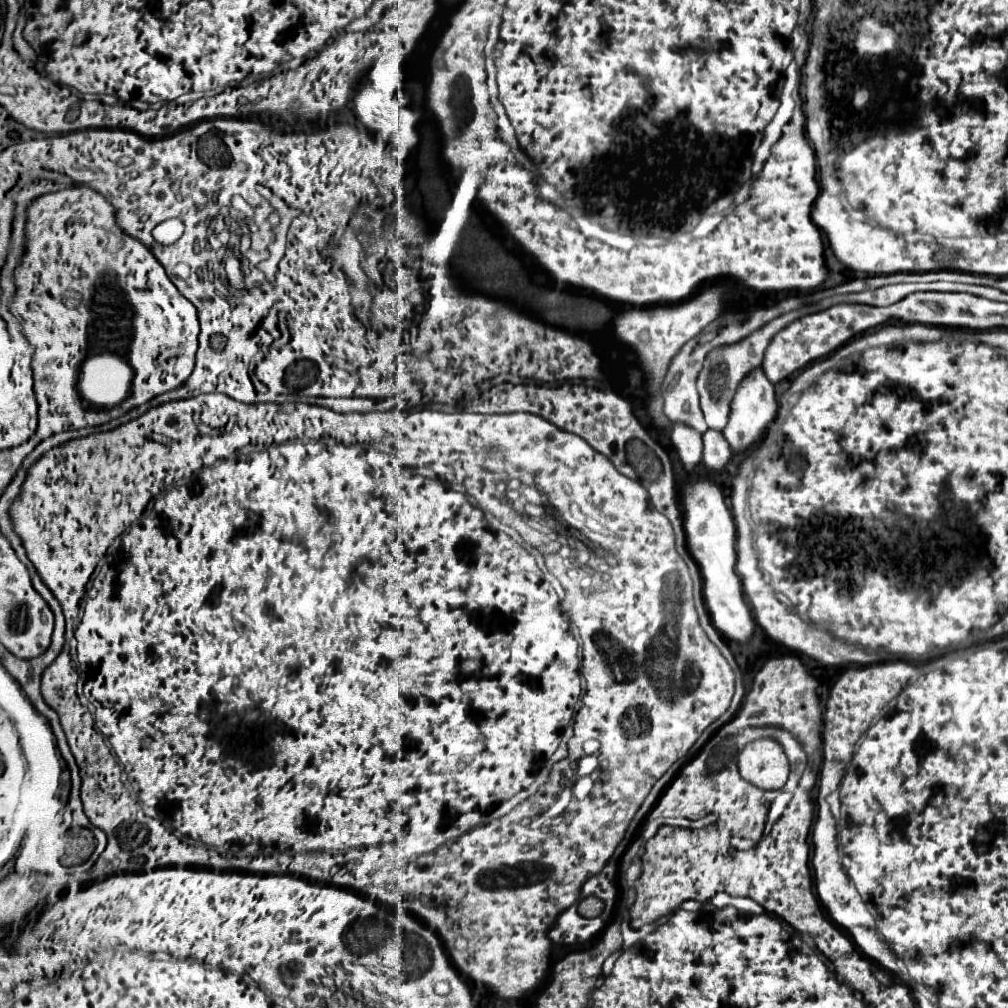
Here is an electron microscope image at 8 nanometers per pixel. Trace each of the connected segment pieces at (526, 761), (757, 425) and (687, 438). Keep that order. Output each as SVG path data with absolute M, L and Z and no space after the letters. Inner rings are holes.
M209 393L209 395L195 395L195 397L191 397L191 399L181 399L181 401L173 401L173 403L165 403L165 405L157 405L157 407L151 407L151 409L149 409L149 411L145 411L145 413L143 413L143 415L141 415L141 417L137 417L137 419L131 419L131 421L129 421L129 423L123 423L123 425L119 425L119 427L115 427L115 429L111 429L111 431L101 431L101 433L93 433L93 435L87 435L87 437L77 437L77 439L71 439L71 441L67 441L67 443L61 443L61 445L59 445L59 447L53 447L53 449L51 449L51 451L47 451L47 453L45 453L45 455L43 455L43 457L41 457L41 459L39 459L39 461L35 461L35 463L33 463L33 465L31 465L31 469L29 469L29 473L27 473L27 479L25 479L25 483L23 483L23 485L21 485L21 493L19 493L19 495L17 495L17 499L15 499L15 501L13 501L13 505L11 505L11 509L9 509L9 515L11 515L11 523L13 523L13 529L15 529L15 533L17 533L17 535L19 535L19 537L21 537L21 543L23 543L23 547L25 547L25 551L27 551L27 557L29 557L29 561L33 561L33 565L35 565L35 569L37 569L37 573L39 573L39 577L41 577L41 581L43 581L43 583L45 583L45 585L47 585L47 587L49 587L49 591L51 591L51 593L53 593L53 595L55 595L55 597L57 597L57 601L59 601L59 603L61 603L61 607L63 607L63 613L65 613L65 615L67 615L67 619L69 619L69 621L73 621L73 619L75 619L75 617L73 617L73 615L79 615L79 601L81 601L81 599L83 599L83 593L85 593L85 585L87 585L87 583L88 583L88 582L89 582L89 581L90 581L90 580L91 580L91 579L92 579L92 576L93 576L93 574L94 574L94 571L95 571L95 569L96 569L96 567L97 567L97 565L98 565L98 564L99 564L99 563L100 563L100 561L101 561L101 558L102 558L102 557L103 557L103 556L105 556L105 555L106 555L106 554L107 554L107 551L108 551L108 549L109 549L109 547L111 547L111 544L112 544L112 543L113 543L113 541L115 541L115 538L117 538L117 537L121 537L121 535L123 535L123 533L125 533L125 531L127 531L127 533L125 533L125 535L123 535L123 539L121 539L121 547L119 547L119 551L117 551L117 555L115 555L115 559L113 559L113 561L111 561L111 563L105 563L105 565L103 565L103 567L101 567L101 569L99 569L99 573L97 573L97 577L95 577L95 579L93 579L93 585L91 585L91 589L89 589L89 591L87 591L87 597L85 597L85 613L83 613L83 619L81 619L81 620L80 620L80 623L79 623L79 624L78 624L78 626L77 626L77 628L76 628L76 630L75 630L75 639L76 639L76 640L77 640L77 651L76 651L76 653L75 653L75 656L74 656L74 655L72 655L72 659L73 659L73 661L74 661L74 662L75 662L75 664L76 664L76 666L77 666L77 671L78 671L78 673L79 673L79 679L78 679L78 681L77 681L77 683L76 683L76 689L75 689L75 693L77 693L77 695L49 695L49 687L47 687L47 669L45 669L45 673L43 673L43 679L41 679L41 693L43 693L43 699L45 699L45 703L47 703L47 705L49 705L49 707L53 707L53 709L55 709L55 711L57 711L57 715L59 715L59 717L61 717L61 725L63 725L63 731L65 731L65 735L67 735L67 741L69 741L69 747L71 747L71 753L73 753L73 757L75 757L75 761L77 761L77 765L79 765L79 775L81 775L81 801L83 801L83 807L85 807L85 815L87 815L87 817L89 817L89 821L91 821L91 823L93 823L93 825L95 825L95 827L99 827L99 829L103 829L103 831L105 831L105 833L107 833L107 837L109 837L109 843L107 843L107 847L105 847L105 851L103 851L103 853L101 853L101 857L99 857L99 859L97 859L97 861L95 861L95 865L93 865L93 867L91 867L91 869L89 869L89 871L85 871L85 873L81 873L81 877L79 877L79 879L81 879L81 881L99 881L99 879L105 879L105 877L111 877L111 875L117 875L117 873L123 873L123 871L125 871L125 873L143 873L143 871L153 871L153 869L159 869L159 867L171 867L171 865L189 865L189 867L201 867L201 865L203 865L203 867L205 867L205 869L215 869L215 871L231 871L231 869L234 869L234 870L237 870L237 871L243 871L243 872L247 872L247 873L262 873L262 874L269 874L269 875L277 875L277 873L285 873L285 875L299 875L299 877L305 877L305 879L311 879L311 881L319 881L319 883L325 883L325 885L335 885L335 887L345 887L345 889L353 889L353 891L357 891L357 893L363 893L363 895L365 895L365 897L369 897L369 899L383 899L383 901L385 901L385 903L387 903L387 905L397 905L397 903L403 903L403 901L405 901L405 905L407 905L407 901L409 901L409 905L407 905L407 907L409 907L409 911L417 911L417 915L419 915L419 919L423 919L423 923L425 923L425 925L427 925L427 927L429 927L429 929L433 929L433 931L437 931L437 935L439 935L439 937L441 937L441 941L443 941L443 945L445 945L445 949L447 949L447 953L449 953L449 957L451 957L451 961L453 961L453 965L455 965L455 967L457 967L457 969L459 969L459 971L461 971L461 973L463 973L463 975L467 975L467 977L471 977L471 979L475 979L475 981L483 981L483 983L487 983L487 985L491 985L491 987L493 987L493 989L495 989L495 993L497 993L497 995L499 995L499 997L501 997L501 999L505 999L505 1001L513 1001L513 1000L518 1000L518 999L521 999L521 995L530 995L530 994L532 994L532 993L533 993L533 992L535 992L535 991L536 991L536 990L538 990L538 989L539 989L539 988L540 988L540 987L542 987L542 986L541 986L541 983L543 983L543 981L545 981L545 979L547 979L547 973L549 973L549 967L551 967L551 961L549 961L549 955L551 955L551 947L553 947L553 943L557 943L557 945L587 945L587 943L591 943L591 941L593 941L593 939L597 939L597 937L599 937L599 933L601 933L601 931L603 931L603 927L605 927L605 923L609 923L609 921L611 921L611 917L613 917L613 909L615 909L615 903L617 903L617 895L619 895L619 885L617 885L617 869L619 869L619 859L621 859L621 855L623 855L623 853L625 853L625 849L627 849L627 848L628 848L628 846L629 846L629 845L630 845L630 843L631 843L631 842L632 842L632 840L633 840L633 837L634 837L634 836L635 836L635 835L636 835L636 832L637 832L637 830L638 830L638 828L639 828L639 827L640 827L640 826L641 826L641 825L642 825L642 824L643 824L643 822L644 822L644 820L645 820L645 819L644 819L644 818L645 818L645 817L646 817L646 816L647 816L647 815L648 815L648 812L649 812L649 811L651 811L651 809L652 809L652 808L653 808L653 807L654 807L654 806L655 806L655 805L654 805L654 804L655 804L655 803L656 803L656 802L657 802L657 801L658 801L658 799L659 799L659 796L661 796L661 795L662 795L662 794L663 794L663 792L664 792L664 790L665 790L665 789L666 789L666 787L667 787L667 785L669 785L669 784L670 784L670 780L673 780L673 779L674 779L674 777L675 777L675 774L677 774L677 773L678 773L678 771L680 771L680 769L681 769L681 765L679 765L679 766L680 766L680 767L678 767L678 769L677 769L677 768L676 768L676 766L677 766L677 762L676 762L676 763L675 763L675 761L677 761L677 759L681 759L681 757L683 757L683 755L685 755L685 753L687 753L687 751L689 751L689 747L691 747L691 745L693 745L693 743L695 743L695 741L696 741L696 743L695 743L695 745L694 745L694 746L693 746L693 747L692 747L692 748L691 748L691 752L690 752L690 754L688 754L688 755L687 755L687 756L686 756L686 757L685 757L685 759L684 759L684 760L686 760L686 761L688 761L688 760L690 760L690 757L691 757L691 756L692 756L692 755L693 755L693 754L691 754L691 753L694 753L694 754L696 754L696 753L698 753L698 751L700 751L700 750L701 750L701 749L702 749L702 747L703 747L703 745L704 745L704 744L705 744L705 743L707 743L707 741L708 741L708 740L709 740L709 739L710 739L710 737L711 737L711 736L712 736L712 735L713 735L713 734L714 734L714 733L715 733L715 732L716 732L716 731L717 731L717 730L718 730L718 729L719 729L719 728L720 728L720 727L721 727L721 726L723 726L723 725L724 725L724 724L726 724L726 723L728 723L728 722L729 722L729 721L730 721L730 720L732 720L732 719L733 719L733 717L734 717L734 715L735 715L735 711L737 711L737 709L739 709L739 708L740 708L740 706L741 706L741 702L742 702L742 700L743 700L743 697L744 697L744 695L745 695L745 692L746 692L746 691L745 691L745 688L744 688L744 685L743 685L743 672L742 672L742 671L741 671L741 670L740 670L740 668L739 668L739 666L738 666L738 665L737 665L737 663L736 663L736 661L735 661L735 658L734 658L734 655L733 655L733 653L732 653L732 651L731 651L731 649L730 649L730 646L729 646L729 644L728 644L728 642L726 642L726 641L723 641L723 639L722 639L722 636L721 636L721 634L720 634L720 633L719 633L719 631L717 631L717 629L715 629L715 627L714 627L714 626L713 626L713 623L711 623L711 617L709 617L709 613L707 613L707 611L703 611L703 613L698 613L698 616L699 616L699 619L697 619L697 609L701 609L701 607L705 607L705 604L704 604L704 599L703 599L703 595L702 595L702 590L703 590L703 585L702 585L702 584L703 584L703 580L702 580L702 578L701 578L701 575L700 575L700 571L699 571L699 567L698 567L698 565L697 565L697 563L695 563L695 560L694 560L694 559L693 559L693 558L692 558L692 556L691 556L691 554L690 554L690 553L687 553L687 555L685 555L685 557L683 557L683 558L684 558L684 559L685 559L685 561L683 561L683 559L681 559L681 557L679 557L679 555L677 555L677 551L675 551L675 537L673 537L673 529L671 529L671 523L669 523L669 519L665 519L665 515L661 515L661 513L659 513L659 511L657 511L657 509L651 509L651 505L649 505L649 495L647 495L647 491L645 491L645 489L643 489L643 487L641 487L641 483L639 483L639 481L635 481L635 479L629 479L629 477L625 477L625 475L621 475L621 473L619 473L619 471L617 471L617 469L615 469L615 467L613 467L613 463L609 463L609 459L607 459L607 457L603 457L603 455L601 455L601 453L597 453L597 451L595 451L595 449L591 449L591 447L589 447L589 445L587 445L587 443L585 443L585 441L583 441L583 439L579 439L579 437L577 437L577 435L573 435L573 433L567 433L567 431L561 431L561 429L557 429L557 427L553 427L553 425L551 425L551 423L549 423L549 421L545 421L545 419L539 419L539 417L535 417L535 415L529 415L529 413L505 413L505 415L473 415L473 413L437 413L437 411L427 411L427 409L423 409L423 411L413 411L413 413L403 413L403 411L399 411L399 409L391 409L391 411L369 411L369 413L335 413L335 411L331 411L331 409L325 409L325 407L317 407L317 405L307 405L307 403L241 403L241 401L235 401L235 399L229 399L229 397L227 397L227 395L219 395L219 393ZM483 445L489 445L489 453L483 453ZM524 459L529 459L529 471L535 471L535 475L539 475L539 477L535 477L535 479L536 479L536 484L537 484L537 485L538 485L538 487L539 487L539 488L540 488L540 490L541 490L541 493L545 493L545 494L546 494L546 495L547 495L547 497L548 497L548 501L549 501L549 504L550 504L550 505L551 505L551 506L553 506L553 507L554 507L554 508L555 508L555 509L556 509L556 511L557 511L557 513L558 513L558 514L559 514L559 516L560 516L560 518L561 518L561 519L562 519L562 520L563 520L563 521L565 521L565 522L566 522L566 523L567 523L567 524L568 524L568 525L569 525L569 526L570 526L570 527L573 527L573 528L575 528L575 529L577 529L577 530L578 530L578 531L580 531L580 532L581 532L581 533L582 533L582 534L583 534L583 535L584 535L584 536L585 536L585 537L586 537L586 538L587 538L587 539L588 539L588 540L589 540L589 541L590 541L590 542L591 542L591 543L593 543L593 544L594 544L594 545L596 545L596 546L598 546L598 547L601 547L601 549L604 549L604 550L605 550L605 552L597 552L597 554L598 554L598 555L599 555L599 556L600 556L600 557L601 557L601 558L602 558L602 559L603 559L603 560L604 560L604 561L605 561L605 562L606 562L606 563L607 563L607 564L608 564L608 565L609 565L609 569L608 569L608 571L607 571L607 573L603 573L603 574L602 574L602 580L603 580L603 581L604 581L604 582L605 582L605 581L608 581L608 580L609 580L609 583L611 583L611 591L607 591L607 593L599 593L599 595L594 595L594 594L593 594L593 593L591 593L591 592L590 592L590 591L583 591L583 590L582 590L582 591L581 591L581 585L580 585L580 583L579 583L579 581L578 581L578 580L577 580L577 582L575 582L575 580L574 580L574 582L573 582L573 580L571 580L571 579L570 579L570 578L569 578L569 577L568 577L568 575L567 575L567 572L568 572L568 571L569 571L569 570L570 570L570 569L573 569L573 568L576 568L576 569L578 569L578 568L579 568L579 565L578 565L578 564L577 564L577 562L576 562L576 558L575 558L575 556L574 556L574 553L573 553L573 550L572 550L572 549L570 549L570 552L571 552L571 556L569 556L569 557L567 557L567 556L565 556L565 559L563 559L563 558L562 558L562 557L561 557L561 555L560 555L560 549L561 549L561 548L563 548L563 547L564 547L564 546L565 546L565 545L566 545L566 542L563 542L563 544L561 544L561 543L560 543L560 541L552 541L552 540L551 540L551 541L549 541L549 539L547 539L547 540L546 540L546 541L544 541L544 537L545 537L545 536L544 536L544 533L542 533L542 534L539 534L539 533L540 533L540 532L539 532L539 531L537 531L537 530L535 530L535 529L533 529L533 528L532 528L532 527L531 527L531 526L530 526L530 525L529 525L529 523L528 523L528 522L525 522L525 519L524 519L524 518L526 518L526 517L525 517L525 516L524 516L524 515L523 515L523 514L519 514L519 513L517 513L517 512L516 512L516 511L515 511L515 510L512 510L512 509L508 509L508 507L512 507L512 503L511 503L511 502L510 502L510 501L509 501L509 500L504 500L504 499L499 499L499 498L493 498L493 497L494 497L494 496L490 496L490 497L486 497L486 496L488 496L488 495L489 495L489 493L491 493L491 491L490 491L490 490L493 490L493 489L495 489L495 485L496 485L496 484L497 484L497 483L499 483L499 482L505 482L505 481L507 481L507 479L509 479L509 477L513 477L513 473L515 473L515 471L521 471L521 469L517 469L517 465L515 465L515 463L524 463L524 462L525 462L525 460L524 460ZM524 542L525 542L525 543L527 543L527 544L529 544L529 545L531 545L531 546L532 546L532 547L533 547L533 548L535 548L535 549L536 549L536 550L537 550L537 551L538 551L538 552L539 552L539 553L540 553L540 554L541 554L541 555L542 555L542 556L543 556L543 557L542 557L542 556L541 556L541 568L540 568L540 567L539 567L539 566L538 566L538 565L537 565L537 563L536 563L536 560L535 560L535 557L534 557L534 555L532 555L532 554L531 554L531 553L530 553L530 552L528 552L528 553L527 553L527 549L526 549L526 548L525 548L525 547L524 547ZM549 577L555 577L555 578L556 578L556 579L557 579L557 580L558 580L558 581L559 581L559 582L560 582L560 583L561 583L561 585L562 585L562 586L563 586L563 587L564 587L564 588L565 588L565 597L564 597L564 599L563 599L563 600L562 600L562 601L561 601L561 605L559 605L559 597L557 597L557 593L555 593L555 591L553 591L553 589L551 589L551 584L550 584L550 582L549 582L549 580L548 580L548 578L549 578ZM572 624L573 624L573 625L575 625L575 626L576 626L576 627L577 627L577 629L578 629L578 632L579 632L579 637L581 637L581 641L580 641L580 643L579 643L579 642L578 642L578 644L579 644L579 645L577 645L577 643L575 643L575 639L573 639L573 635L571 635L571 625L572 625ZM683 671L685 671L685 675L684 675L684 677L685 677L685 678L684 678L684 689L686 689L686 690L687 690L687 691L688 691L688 692L692 692L692 691L694 691L694 690L695 690L695 693L693 693L693 695L681 695L681 693L683 693L683 691L679 691L679 681L681 681L681 677L683 677ZM579 673L580 673L580 677L581 677L581 688L582 688L582 678L583 678L583 677L585 677L585 679L587 679L587 693L585 693L585 697L583 697L583 701L582 701L582 698L579 698ZM573 711L575 711L575 714L576 714L576 712L577 712L577 715L575 715L575 714L574 714L574 716L575 716L575 723L573 723L573 722L574 722L574 721L573 721L573 719L572 719L572 721L571 721L571 723L570 723L570 724L569 724L569 725L572 725L572 727L573 727L573 737L571 737L571 741L569 741L569 743L567 743L567 751L566 751L566 753L565 753L565 754L559 754L559 750L557 750L557 749L558 749L558 748L559 748L559 741L561 741L561 733L563 733L563 729L565 729L565 719L571 719L571 717L573 717ZM555 749L556 749L556 755L567 755L567 756L566 756L566 757L565 757L565 758L563 758L563 759L561 759L561 760L559 760L559 761L557 761L557 762L556 762L556 763L554 763L554 765L553 765L553 766L552 766L552 767L551 767L551 769L549 769L549 775L548 775L548 780L547 780L547 782L546 782L546 783L545 783L545 784L548 784L548 781L550 781L550 782L552 782L552 781L555 781L555 782L552 782L552 783L553 783L553 784L552 784L552 783L550 783L550 784L548 784L548 785L549 785L549 786L550 786L550 789L549 789L549 787L544 787L544 785L545 785L545 784L543 784L543 785L542 785L542 786L541 786L541 787L540 787L540 788L539 788L539 790L541 790L541 789L543 789L543 795L545 795L545 799L547 799L547 797L549 797L549 799L551 799L551 795L553 795L553 791L552 791L552 790L555 790L555 791L556 791L556 792L557 792L557 785L558 785L558 786L559 786L559 784L560 784L560 785L561 785L561 784L562 784L562 783L563 783L563 778L564 778L564 774L568 774L568 773L569 773L569 772L570 772L570 768L573 768L573 767L574 767L574 765L576 765L576 763L577 763L577 762L578 762L578 761L579 761L579 760L580 760L580 759L581 759L581 758L582 758L582 757L583 757L583 756L586 756L586 755L597 755L597 759L599 759L599 761L601 761L601 767L603 767L603 775L605 775L605 778L596 778L596 789L595 789L595 791L593 791L593 793L591 793L591 795L589 795L589 799L587 799L587 801L585 801L585 803L583 803L583 805L581 805L581 809L579 809L579 811L577 811L577 813L575 813L575 817L573 817L573 803L571 803L571 805L569 805L569 815L565 815L565 819L561 819L561 823L567 823L567 825L565 825L565 829L557 829L557 831L553 831L553 827L525 827L525 801L524 801L524 800L525 800L525 799L527 799L527 798L528 798L528 797L529 797L529 796L531 796L531 795L532 795L532 794L533 794L533 793L534 793L534 787L533 787L533 783L534 783L534 782L535 782L535 775L537 775L537 773L539 773L539 769L541 769L541 766L543 766L543 764L544 764L544 761L545 761L545 757L551 757L551 755L553 755L553 754L554 754L554 753L555 753ZM457 775L461 775L461 783L453 783L453 780L457 780ZM545 831L553 831L553 833L549 833L549 835L551 835L551 837L549 837L549 839L557 839L557 841L555 841L555 843L557 843L557 845L555 845L555 847L531 847L531 843L529 843L529 839L533 839L533 835L545 835ZM397 839L399 839L399 841L403 841L403 843L405 843L405 845L407 845L407 843L411 843L411 839L413 839L413 851L411 851L411 847L401 847L401 843L393 843L393 841L397 841ZM579 891L581 891L581 899L583 899L583 897L589 897L589 895L593 895L593 897L599 897L599 899L601 899L601 901L603 901L603 903L605 903L605 909L603 909L603 913L601 913L601 915L599 915L599 917L595 917L595 919L583 919L583 917L581 917L581 915L579 915L579 913L577 913L577 903L573 903L573 901L575 901L575 899L577 899L577 897L579 897Z
M757 369L751 375L747 375L747 379L741 381L741 387L737 389L737 395L733 397L733 403L731 403L729 423L723 431L731 453L735 453L735 455L743 453L743 451L751 449L755 443L759 443L761 437L765 435L765 429L775 419L775 415L777 415L777 401L775 401L773 385L765 377L765 373L761 369Z
M681 423L677 427L671 429L671 443L675 447L675 453L679 457L679 461L683 463L685 469L697 467L701 463L701 453L703 453L703 439L697 431L689 429L689 427L681 427Z

